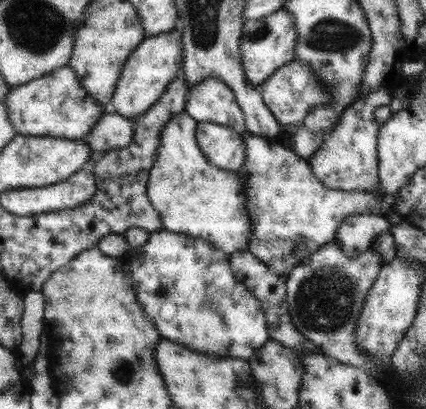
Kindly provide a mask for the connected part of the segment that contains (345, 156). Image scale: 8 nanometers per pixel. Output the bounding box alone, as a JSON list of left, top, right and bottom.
[307,87,392,191]

